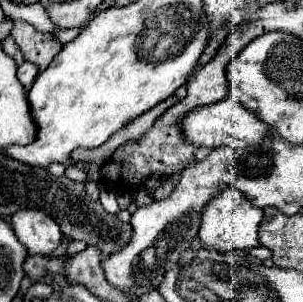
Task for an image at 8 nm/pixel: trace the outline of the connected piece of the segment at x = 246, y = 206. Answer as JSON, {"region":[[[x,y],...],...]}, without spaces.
{"region":[[[228,188],[228,190],[224,190],[224,194],[216,196],[216,200],[212,200],[206,206],[198,238],[202,242],[202,248],[206,248],[206,250],[216,250],[216,252],[226,252],[226,250],[234,250],[234,248],[250,250],[254,246],[258,246],[260,220],[262,220],[262,210],[254,208],[252,202],[248,202],[248,198],[244,198],[238,190]]]}

